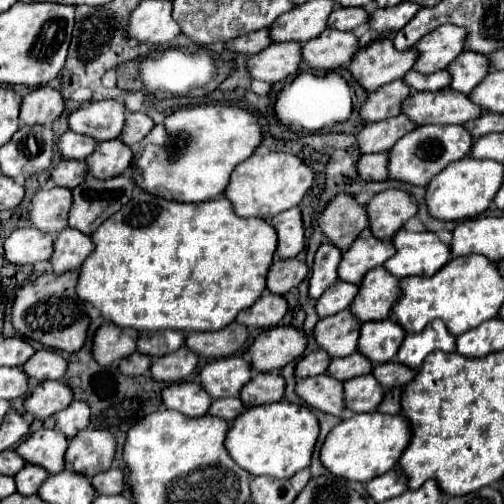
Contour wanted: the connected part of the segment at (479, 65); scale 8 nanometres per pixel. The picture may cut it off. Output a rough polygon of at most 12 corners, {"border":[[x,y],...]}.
{"border":[[466,50],[448,70],[450,86],[470,94],[490,72],[484,54]]}

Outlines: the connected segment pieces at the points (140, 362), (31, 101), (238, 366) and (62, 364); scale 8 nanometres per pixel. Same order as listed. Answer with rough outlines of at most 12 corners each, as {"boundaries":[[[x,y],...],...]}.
{"boundaries":[[[134,352],[120,362],[122,372],[140,376],[150,370],[150,356]],[[50,86],[32,90],[20,108],[28,126],[52,124],[64,98]],[[250,360],[208,362],[200,384],[212,398],[240,396],[254,376]],[[40,350],[24,364],[36,380],[60,380],[66,360]]]}

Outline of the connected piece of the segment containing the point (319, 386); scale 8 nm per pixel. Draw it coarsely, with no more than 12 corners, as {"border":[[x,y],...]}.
{"border":[[332,376],[298,380],[296,392],[310,408],[346,412],[344,384]]}

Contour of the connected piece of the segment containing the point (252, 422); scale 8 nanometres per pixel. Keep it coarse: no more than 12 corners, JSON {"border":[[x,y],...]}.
{"border":[[302,404],[252,406],[226,450],[252,476],[292,478],[320,424]]}

